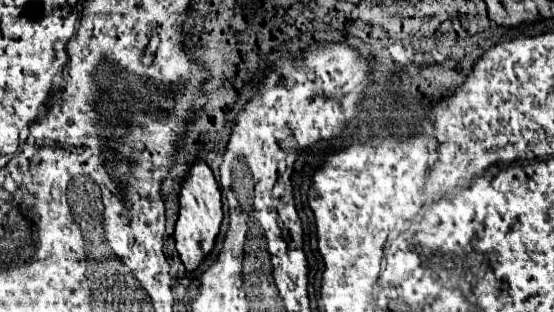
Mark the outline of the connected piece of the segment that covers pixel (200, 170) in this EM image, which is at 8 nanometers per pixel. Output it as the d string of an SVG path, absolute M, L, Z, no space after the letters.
M196 161L194 167L190 169L186 181L182 183L180 213L178 213L176 231L174 231L176 249L186 267L186 275L190 275L194 269L198 269L198 265L204 261L204 257L212 253L220 225L222 225L222 199L220 199L218 183L214 179L212 169L204 161Z

